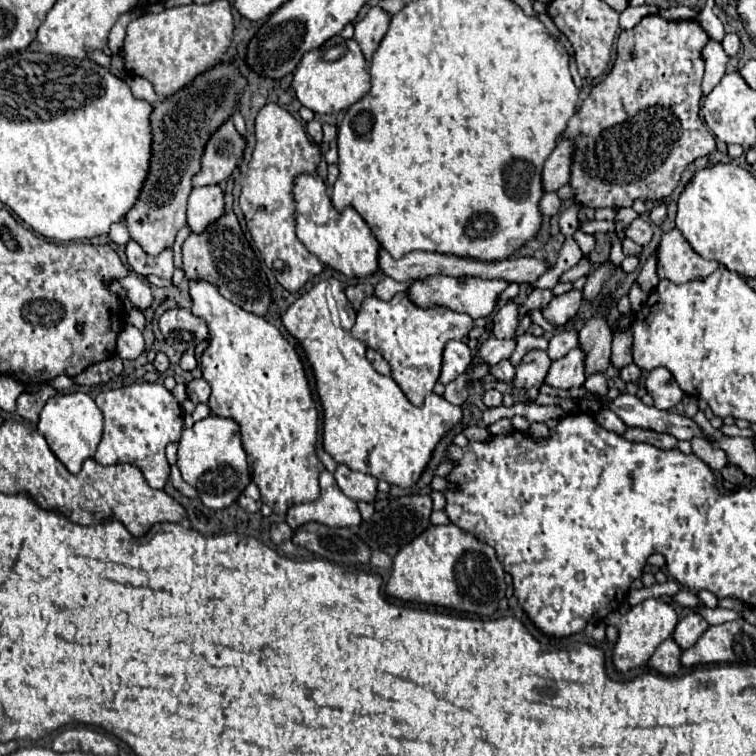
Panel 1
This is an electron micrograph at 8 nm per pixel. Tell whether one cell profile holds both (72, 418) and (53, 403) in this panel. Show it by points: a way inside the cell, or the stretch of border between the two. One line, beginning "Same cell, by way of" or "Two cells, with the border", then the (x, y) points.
Same cell, by way of (59, 410)

